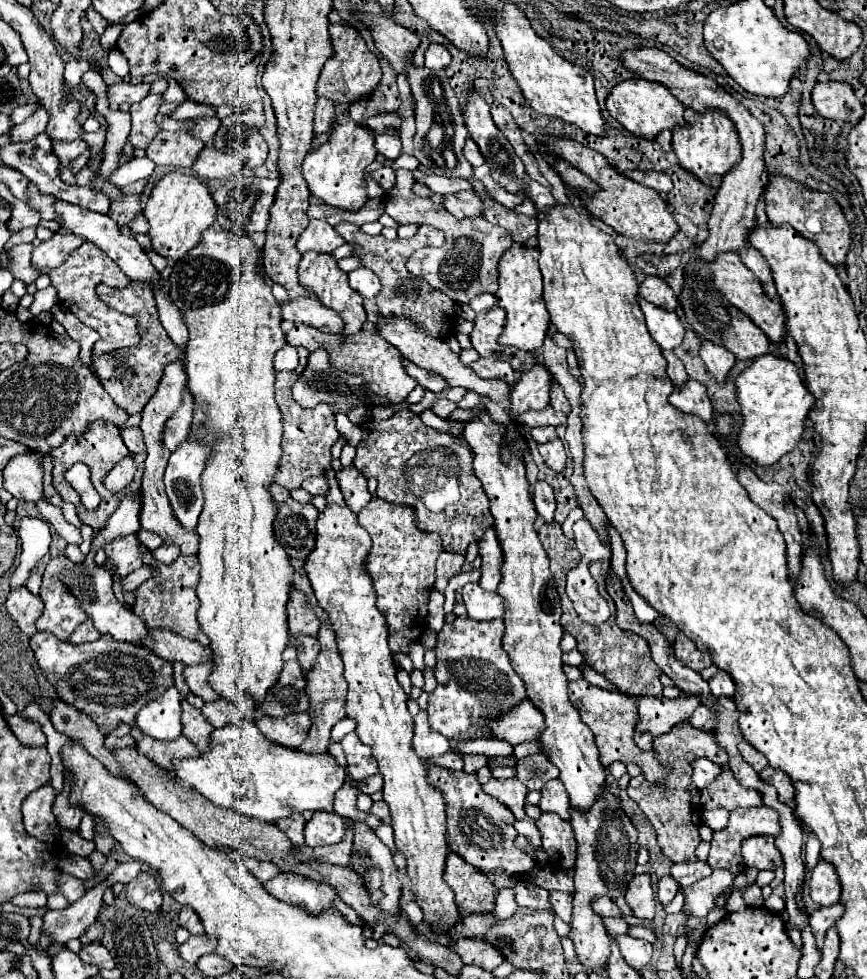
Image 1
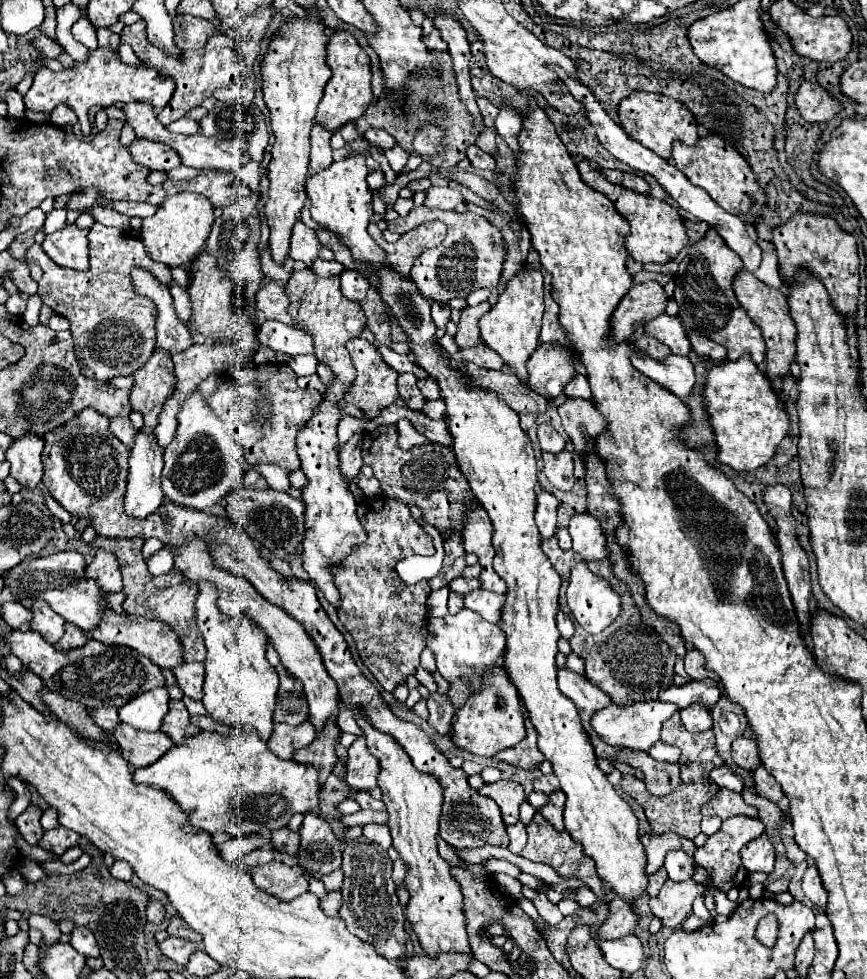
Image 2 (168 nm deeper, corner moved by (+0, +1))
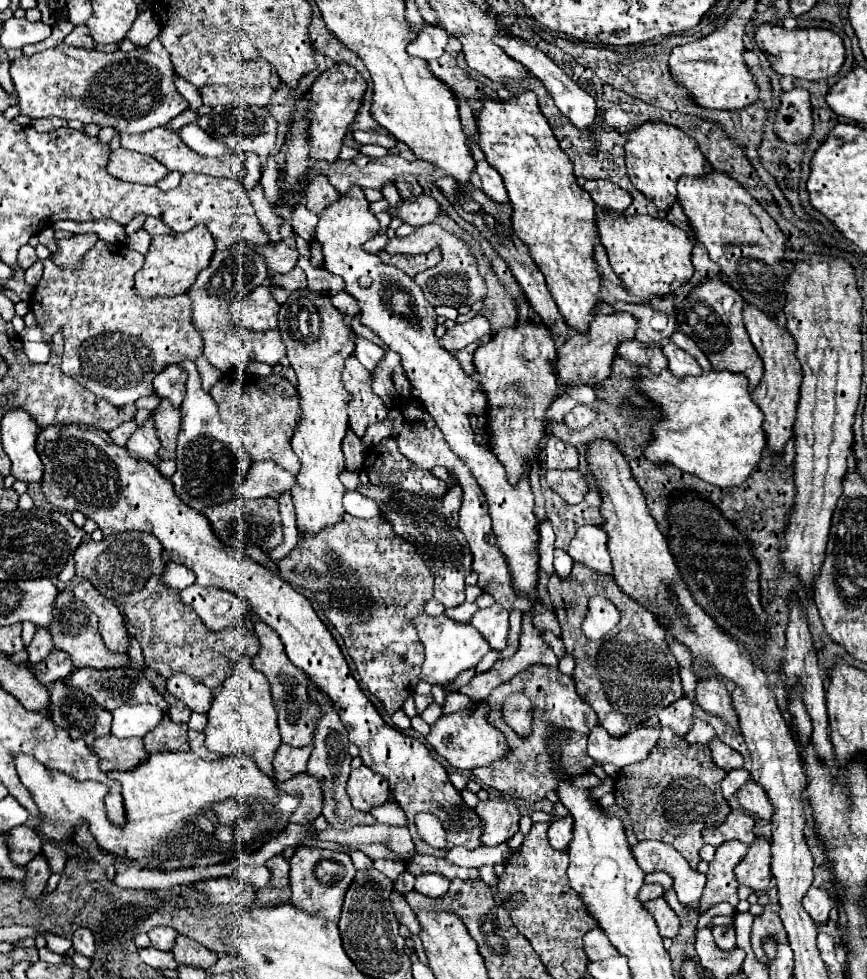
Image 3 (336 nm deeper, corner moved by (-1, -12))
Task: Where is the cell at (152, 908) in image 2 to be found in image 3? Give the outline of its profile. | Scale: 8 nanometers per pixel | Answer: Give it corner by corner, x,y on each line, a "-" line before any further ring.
158,926
152,932
148,932
152,946
158,948
158,950
164,950
164,952
172,952
176,936
178,936
178,932
172,930
172,928
166,928
166,926

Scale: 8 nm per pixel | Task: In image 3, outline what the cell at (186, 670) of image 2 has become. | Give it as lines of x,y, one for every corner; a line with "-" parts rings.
174,674
166,680
166,688
172,696
182,700
192,712
206,714
212,702
212,690
198,682
196,678
190,678
186,674

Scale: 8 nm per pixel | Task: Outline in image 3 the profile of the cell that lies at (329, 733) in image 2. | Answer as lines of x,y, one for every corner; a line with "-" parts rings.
300,774
294,776
286,782
276,782
276,788
290,792
292,796
300,796
300,808
296,808
296,812
292,812
292,824
312,824
316,820
316,816
320,816
322,812
322,786
316,778
308,776
308,774

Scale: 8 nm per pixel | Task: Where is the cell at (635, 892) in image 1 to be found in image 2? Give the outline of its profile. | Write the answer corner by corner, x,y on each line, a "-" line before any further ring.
613,897
609,903
609,917
601,927
601,939
619,939
627,933
633,933
639,921
639,913
635,907
627,903
627,899

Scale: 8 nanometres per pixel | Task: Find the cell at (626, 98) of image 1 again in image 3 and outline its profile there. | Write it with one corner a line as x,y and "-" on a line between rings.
648,122
628,134
626,144
626,168
630,182
660,210
668,212
676,202
676,182
682,176
702,178
706,174
706,160
690,136
680,128
668,124

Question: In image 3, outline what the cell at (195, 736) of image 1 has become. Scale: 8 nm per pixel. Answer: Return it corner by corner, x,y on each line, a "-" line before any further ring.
164,716
164,720
160,720
160,724
152,732
148,732
148,736
142,738
144,748
148,754
160,752
160,750
186,752
186,750
190,750
186,732
188,732
186,724
176,724
170,720
170,716

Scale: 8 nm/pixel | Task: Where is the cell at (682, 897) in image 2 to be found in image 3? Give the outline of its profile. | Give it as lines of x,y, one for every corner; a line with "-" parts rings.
656,898
656,900
646,902
646,910
654,916
662,938
674,938
674,936
678,934
678,916
676,916
676,912
666,904
664,898

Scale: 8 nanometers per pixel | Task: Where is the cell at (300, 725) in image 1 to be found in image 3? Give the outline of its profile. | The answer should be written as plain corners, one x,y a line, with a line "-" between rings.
282,744
276,752
274,758
274,770
276,770
276,780
284,782
296,774
306,772
308,758
312,754
312,746
302,746
302,748
292,748

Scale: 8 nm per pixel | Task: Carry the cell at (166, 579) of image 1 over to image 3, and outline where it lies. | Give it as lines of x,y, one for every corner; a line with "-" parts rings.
124,532
124,536
104,536
100,542
88,540
78,546
74,552
76,562
76,574
82,578
88,578
98,592
104,592
114,604
120,608
128,632
140,642
144,652
144,662
148,668
152,668
162,678
170,678
178,672
184,672
214,692
222,686
222,682
228,678
232,664
238,660
238,656
254,658
260,650
260,642
254,632
250,632
244,626
232,626
224,628
222,632
208,632
204,628
202,620
180,600
180,592
174,588
168,588
166,584
160,584
160,576
164,574
164,562
162,562
162,548
156,536
148,536
148,532

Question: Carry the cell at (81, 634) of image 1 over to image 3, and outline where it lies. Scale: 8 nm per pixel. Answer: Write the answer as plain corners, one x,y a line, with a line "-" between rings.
54,650
54,652
48,654
46,660
42,660
40,664
30,666
30,670
32,670
32,674
36,676
36,680
38,680
40,684
48,686
48,684
52,684
54,680
66,678
66,676
74,670
74,666
72,666
72,662
70,662
70,658
68,658
66,652

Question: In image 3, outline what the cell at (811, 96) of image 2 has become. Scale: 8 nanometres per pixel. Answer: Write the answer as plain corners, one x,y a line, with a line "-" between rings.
792,88
780,96
774,134
788,144
806,142
812,134
810,94
804,88

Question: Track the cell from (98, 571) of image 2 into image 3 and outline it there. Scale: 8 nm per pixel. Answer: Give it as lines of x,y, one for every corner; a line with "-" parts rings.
82,580
74,586
76,598
84,598
86,606
98,616
98,628
104,644
110,652
128,652
130,634
124,626
124,618
116,604
104,598
88,580

